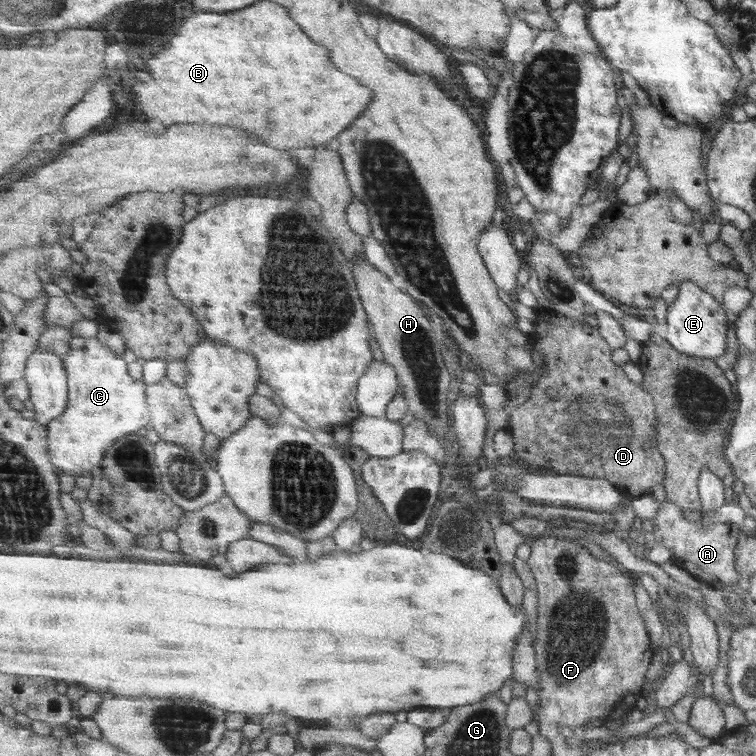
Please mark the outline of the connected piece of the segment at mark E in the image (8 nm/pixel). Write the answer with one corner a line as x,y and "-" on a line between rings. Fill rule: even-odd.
681,282
678,288
677,299
667,305
667,333
664,338
681,353
714,360
726,352
726,323
729,322
726,318
727,310
695,282

